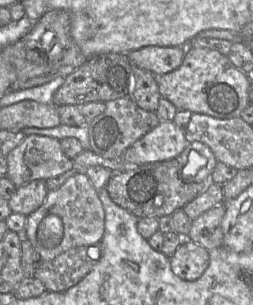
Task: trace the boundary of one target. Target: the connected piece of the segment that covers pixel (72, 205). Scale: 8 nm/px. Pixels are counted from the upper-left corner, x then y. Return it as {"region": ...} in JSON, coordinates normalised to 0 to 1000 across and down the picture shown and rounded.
{"region":[[[300,564],[229,620],[194,626],[170,669],[107,705],[95,767],[158,856],[182,859],[285,813],[395,797],[411,757],[415,695],[387,630],[328,564]]]}

